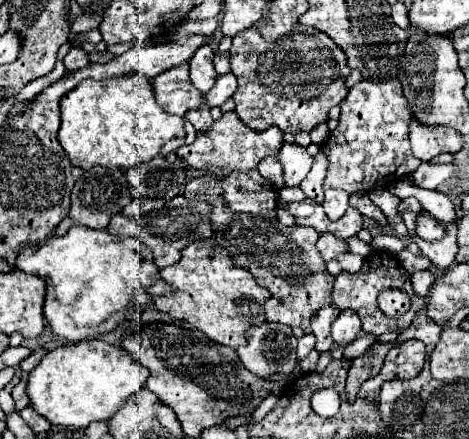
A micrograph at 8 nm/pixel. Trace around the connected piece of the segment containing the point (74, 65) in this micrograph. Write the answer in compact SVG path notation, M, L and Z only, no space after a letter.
M70 48L70 52L68 52L66 58L64 58L64 66L66 66L66 70L70 70L70 72L88 66L88 56L86 56L86 52L84 52L82 48Z

